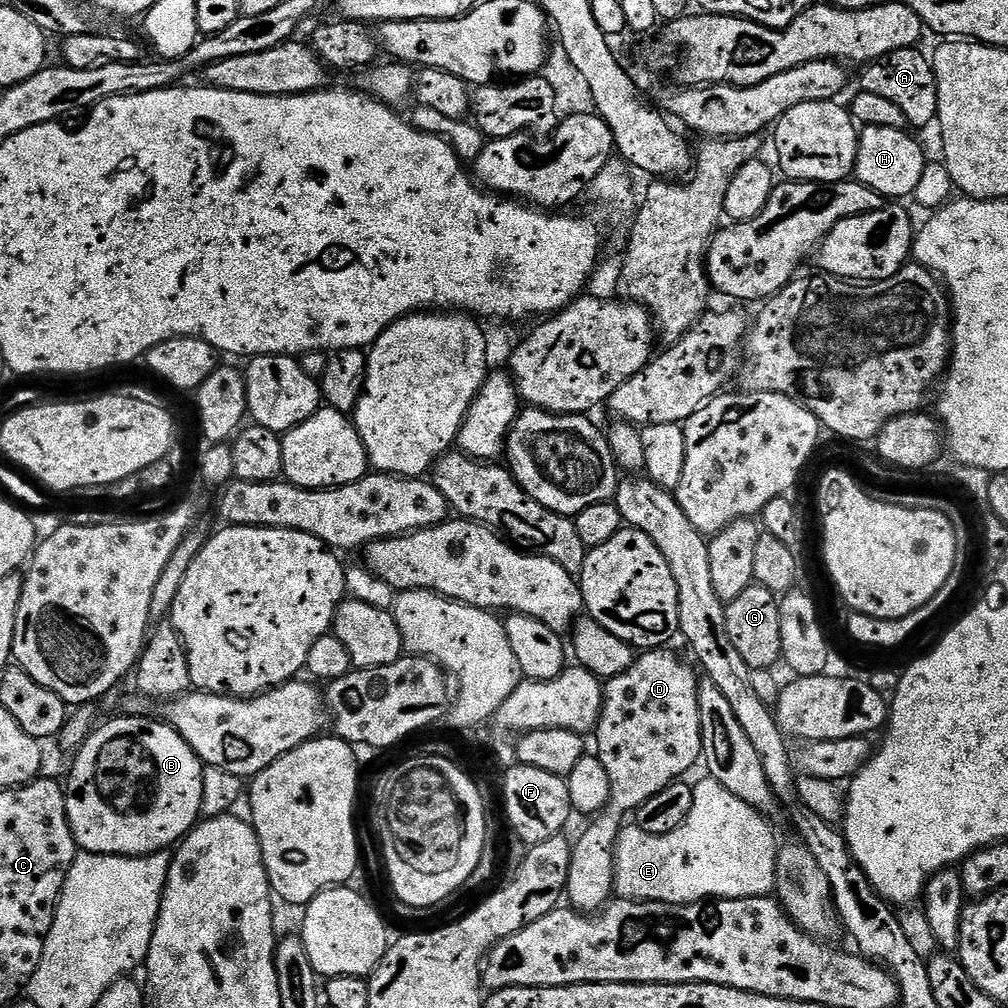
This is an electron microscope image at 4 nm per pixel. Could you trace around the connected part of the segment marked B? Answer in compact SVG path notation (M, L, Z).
M123 714L117 715L117 717L117 720L112 720L109 724L101 723L88 735L83 746L75 753L76 761L72 764L72 773L68 776L68 784L66 780L66 814L76 843L85 852L103 856L152 856L155 852L162 852L179 845L180 841L196 827L201 819L204 806L202 778L206 765L203 760L196 757L196 751L175 732L172 725L163 719L152 720L153 718L148 716L125 716Z

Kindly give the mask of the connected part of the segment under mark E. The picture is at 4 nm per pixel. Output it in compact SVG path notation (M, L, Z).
M711 778L692 784L694 806L686 822L670 834L651 836L646 830L624 826L616 843L617 897L626 900L653 900L659 904L699 904L701 900L733 900L751 896L772 896L776 891L776 854L778 839L768 825L769 817L738 794L730 794L722 782Z

